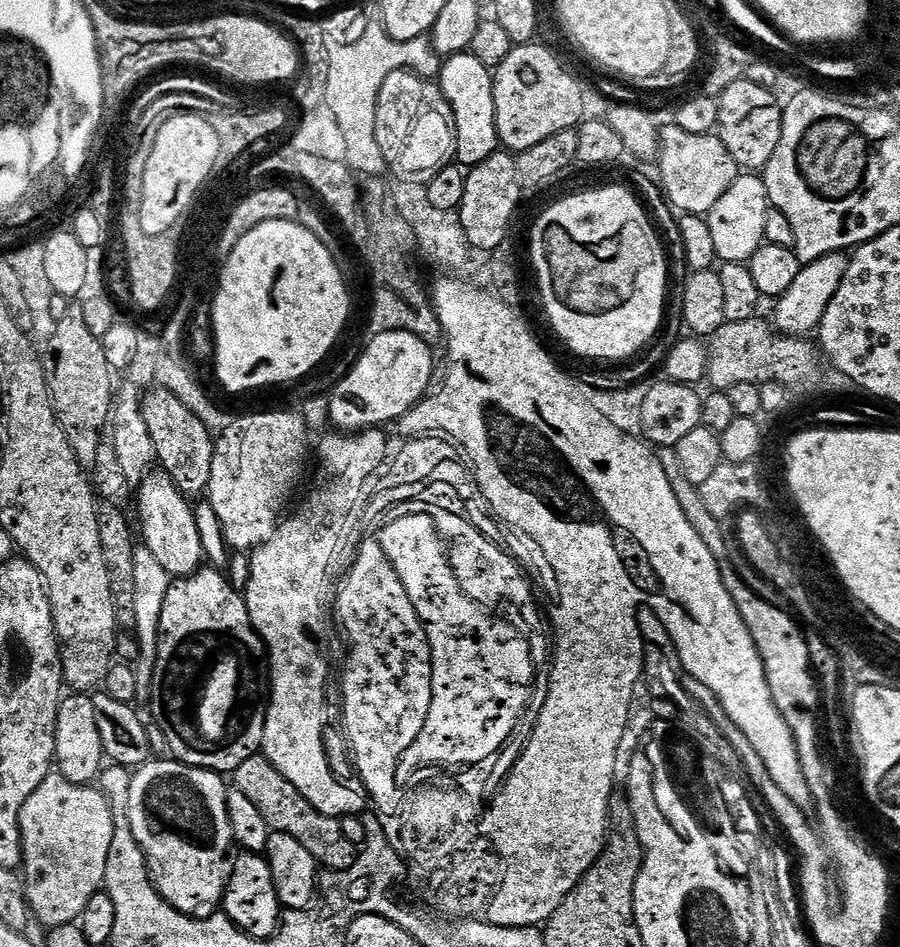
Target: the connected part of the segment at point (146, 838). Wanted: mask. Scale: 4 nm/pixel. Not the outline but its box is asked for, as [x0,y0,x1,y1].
[127,760,235,917]

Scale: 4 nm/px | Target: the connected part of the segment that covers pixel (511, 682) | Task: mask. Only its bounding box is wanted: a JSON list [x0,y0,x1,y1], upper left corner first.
[376,511,536,786]

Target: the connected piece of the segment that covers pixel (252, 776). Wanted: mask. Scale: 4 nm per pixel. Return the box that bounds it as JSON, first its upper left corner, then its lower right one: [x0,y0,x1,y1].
[234,754,358,874]

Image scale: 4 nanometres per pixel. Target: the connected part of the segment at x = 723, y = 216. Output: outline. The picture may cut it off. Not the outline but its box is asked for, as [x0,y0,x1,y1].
[708,174,770,263]

